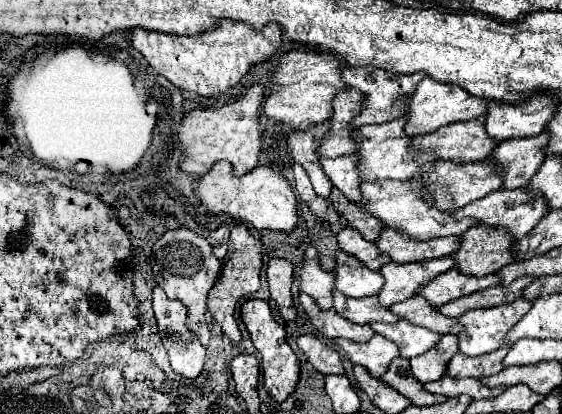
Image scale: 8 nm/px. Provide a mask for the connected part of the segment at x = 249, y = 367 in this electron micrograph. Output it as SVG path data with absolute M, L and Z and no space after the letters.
M238 354L232 360L232 376L236 382L236 392L240 394L254 392L254 380L258 380L258 374L260 374L260 368L258 368L256 356Z

